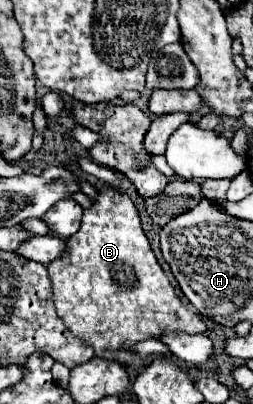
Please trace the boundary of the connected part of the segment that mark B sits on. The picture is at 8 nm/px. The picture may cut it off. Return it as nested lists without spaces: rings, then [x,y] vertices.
[[[102,185],[90,209],[84,209],[78,233],[66,239],[66,251],[46,265],[52,281],[52,299],[58,317],[64,325],[80,339],[84,339],[98,357],[114,359],[122,365],[142,367],[148,359],[130,351],[130,347],[142,339],[152,339],[164,331],[184,331],[184,333],[206,333],[204,321],[188,311],[180,303],[174,287],[158,265],[150,243],[142,231],[138,211],[126,193]]]

